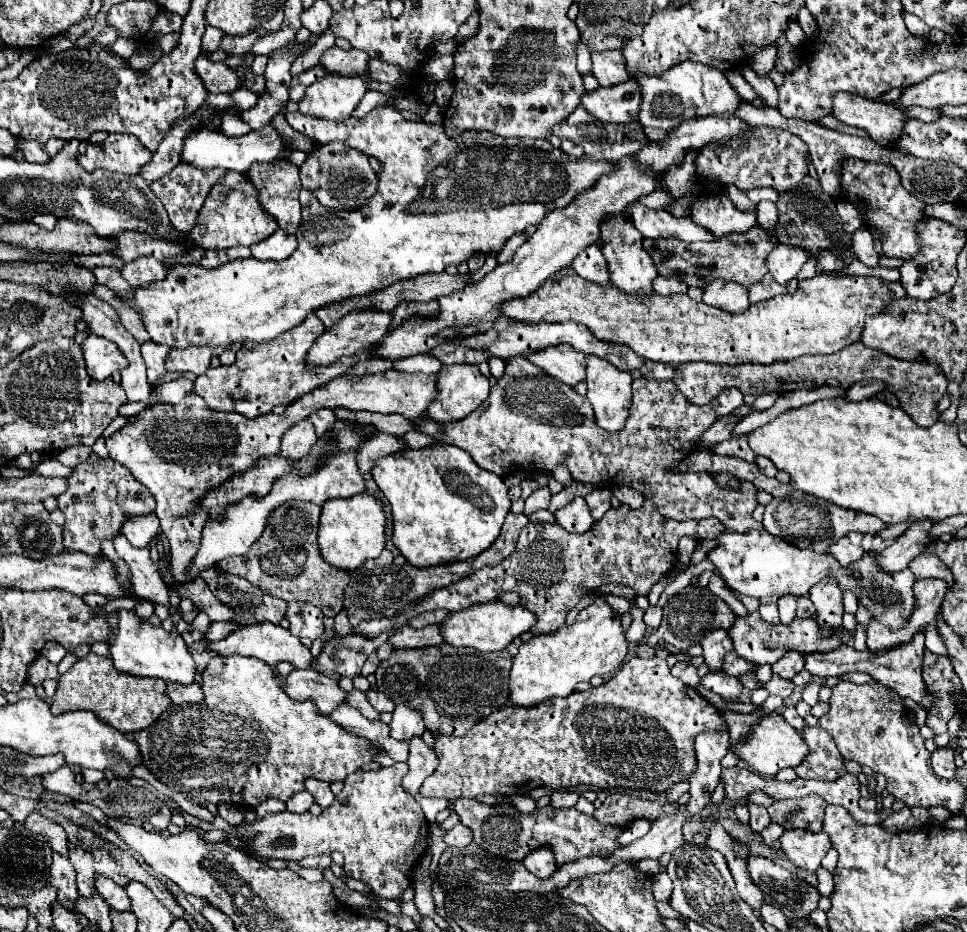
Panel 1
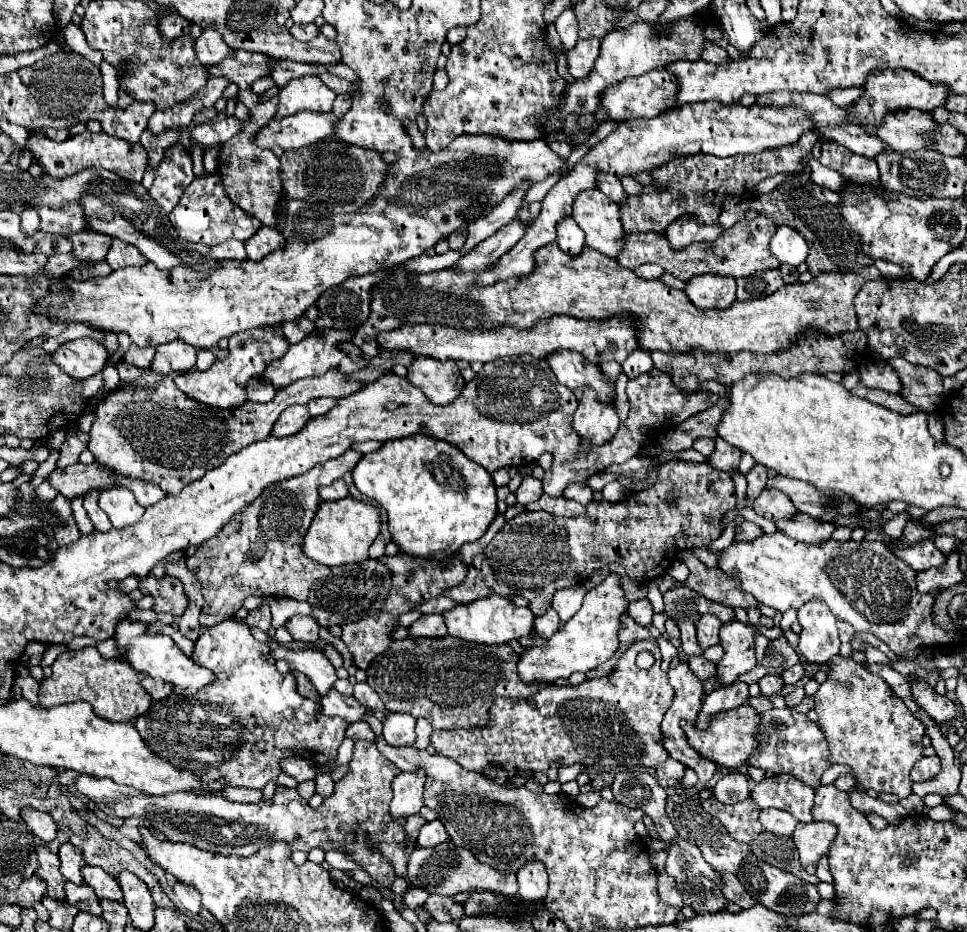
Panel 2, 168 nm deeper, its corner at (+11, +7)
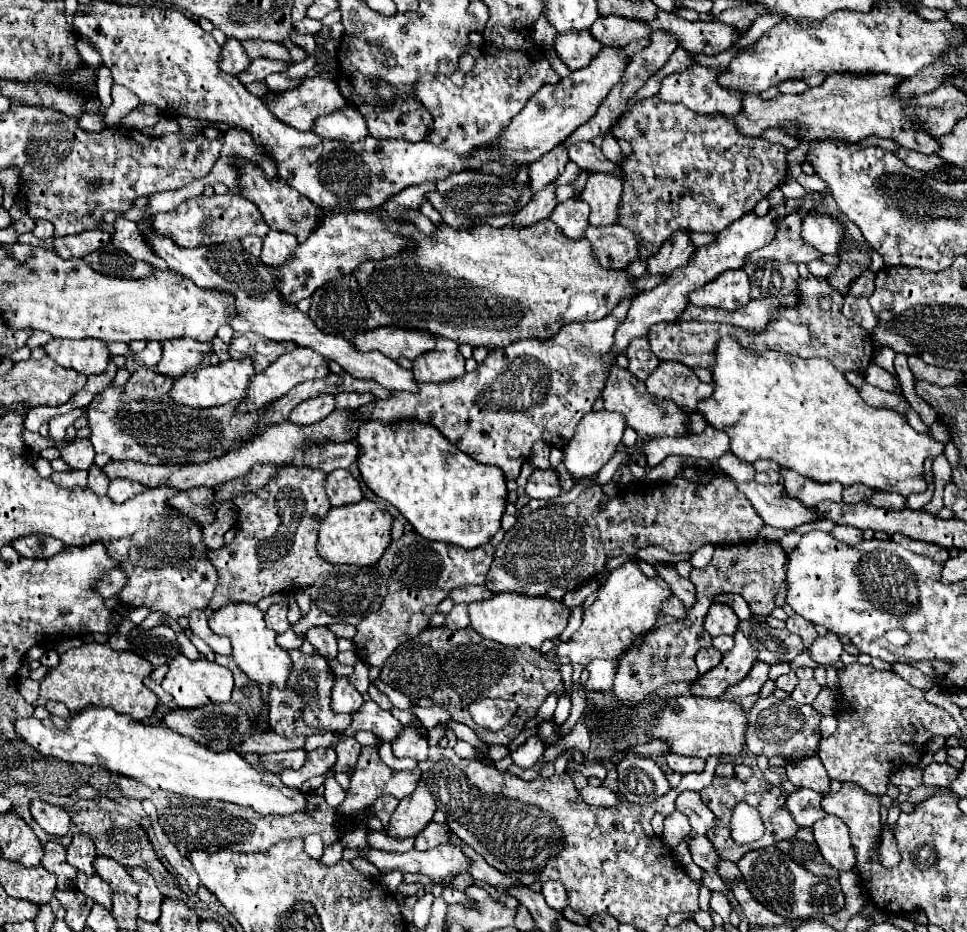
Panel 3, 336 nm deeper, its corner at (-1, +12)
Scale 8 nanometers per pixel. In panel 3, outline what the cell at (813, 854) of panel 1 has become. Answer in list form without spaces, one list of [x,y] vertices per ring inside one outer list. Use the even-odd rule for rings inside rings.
[[[824,816],[812,826],[816,844],[826,864],[836,870],[852,870],[856,864],[848,826],[838,816]]]

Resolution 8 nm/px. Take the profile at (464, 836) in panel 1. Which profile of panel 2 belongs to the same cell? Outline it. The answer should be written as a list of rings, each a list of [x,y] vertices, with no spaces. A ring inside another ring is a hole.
[[[438,819],[430,821],[430,823],[424,823],[420,827],[420,833],[418,833],[418,839],[416,839],[416,843],[420,847],[436,847],[444,841],[448,841],[448,833],[444,831],[444,825]]]

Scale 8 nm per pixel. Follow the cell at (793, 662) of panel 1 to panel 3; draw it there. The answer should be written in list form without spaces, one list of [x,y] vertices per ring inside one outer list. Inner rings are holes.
[[[750,618],[740,622],[738,630],[742,630],[746,636],[750,634],[752,646],[760,652],[758,660],[770,666],[778,662],[792,662],[804,652],[802,638],[788,632],[786,628],[770,628],[766,622],[756,622],[754,618]]]

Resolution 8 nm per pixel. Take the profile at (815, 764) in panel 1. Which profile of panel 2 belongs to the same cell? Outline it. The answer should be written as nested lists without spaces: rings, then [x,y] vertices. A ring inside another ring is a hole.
[[[770,709],[758,713],[760,717],[760,729],[756,731],[756,739],[760,745],[756,747],[756,753],[748,757],[748,765],[760,767],[764,771],[772,771],[776,775],[786,773],[792,775],[806,785],[812,785],[814,789],[820,785],[822,773],[830,767],[828,765],[828,743],[822,733],[822,729],[812,723],[804,713],[796,713],[792,709]]]

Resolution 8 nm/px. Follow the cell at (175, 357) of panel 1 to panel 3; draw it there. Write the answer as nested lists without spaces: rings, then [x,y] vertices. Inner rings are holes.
[[[180,338],[180,340],[164,340],[162,348],[164,348],[162,360],[156,370],[176,380],[186,372],[196,370],[206,358],[206,354],[210,354],[212,344],[198,342],[192,338]]]

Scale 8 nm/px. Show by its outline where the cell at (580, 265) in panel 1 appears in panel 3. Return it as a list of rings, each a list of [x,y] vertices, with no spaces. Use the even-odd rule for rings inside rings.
[[[566,200],[554,208],[550,220],[564,232],[564,236],[578,240],[588,228],[588,214],[590,208],[584,200]]]

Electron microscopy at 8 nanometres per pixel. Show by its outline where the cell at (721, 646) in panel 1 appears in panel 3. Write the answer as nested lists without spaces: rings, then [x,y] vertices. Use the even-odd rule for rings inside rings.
[[[712,604],[704,618],[704,628],[712,638],[722,636],[722,634],[732,636],[738,630],[738,624],[740,620],[732,612],[732,608],[728,608],[726,604]]]

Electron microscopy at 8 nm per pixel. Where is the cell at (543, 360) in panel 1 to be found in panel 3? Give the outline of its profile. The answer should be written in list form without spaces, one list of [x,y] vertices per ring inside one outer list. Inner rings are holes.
[[[618,364],[608,366],[608,380],[602,390],[602,398],[604,398],[604,408],[610,412],[624,414],[628,426],[632,426],[640,434],[640,438],[646,438],[646,436],[652,436],[652,438],[684,436],[686,434],[684,424],[688,420],[688,414],[678,410],[676,404],[670,404],[670,400],[654,400],[646,392],[644,382],[636,380],[636,376],[632,376],[630,370],[620,368]]]

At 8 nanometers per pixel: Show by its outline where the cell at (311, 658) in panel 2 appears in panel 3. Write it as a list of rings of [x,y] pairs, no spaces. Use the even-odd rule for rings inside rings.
[[[336,676],[334,688],[332,688],[332,710],[352,714],[360,708],[362,702],[364,702],[362,694],[350,684],[348,676]]]

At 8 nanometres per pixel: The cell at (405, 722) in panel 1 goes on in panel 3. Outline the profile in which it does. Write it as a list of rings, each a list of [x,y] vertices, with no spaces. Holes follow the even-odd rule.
[[[420,722],[418,724],[408,724],[402,728],[402,732],[396,736],[392,742],[392,752],[398,758],[414,758],[414,760],[426,760],[428,756],[428,742],[426,734],[420,732]]]

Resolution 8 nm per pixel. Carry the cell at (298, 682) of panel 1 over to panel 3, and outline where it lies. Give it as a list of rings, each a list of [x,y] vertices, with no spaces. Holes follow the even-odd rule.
[[[366,700],[356,712],[352,712],[352,723],[340,734],[342,738],[345,738],[354,736],[360,730],[368,730],[380,736],[382,740],[392,742],[398,736],[400,728],[402,724],[388,710],[382,710],[376,702]]]

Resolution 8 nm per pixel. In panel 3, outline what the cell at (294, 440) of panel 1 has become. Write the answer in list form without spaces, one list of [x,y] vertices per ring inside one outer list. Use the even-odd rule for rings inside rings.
[[[322,394],[322,396],[308,398],[302,404],[298,404],[290,412],[288,420],[298,426],[310,426],[310,424],[318,424],[320,420],[324,420],[332,410],[334,410],[334,396]]]

